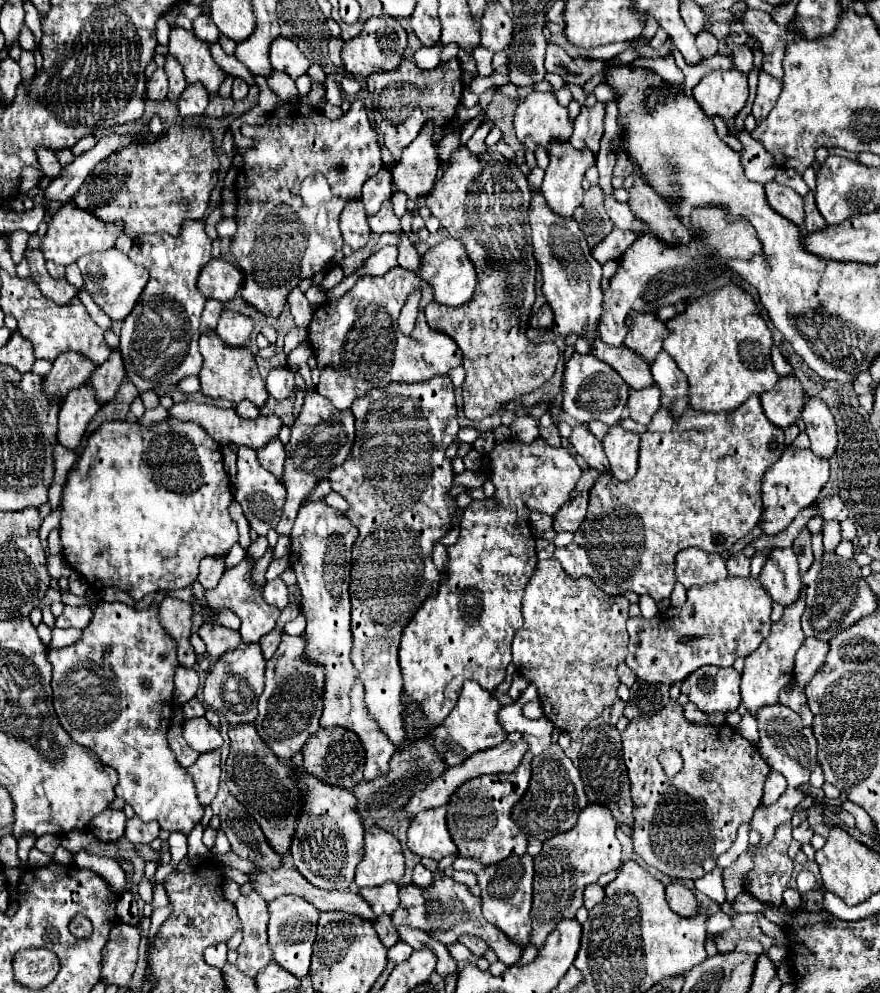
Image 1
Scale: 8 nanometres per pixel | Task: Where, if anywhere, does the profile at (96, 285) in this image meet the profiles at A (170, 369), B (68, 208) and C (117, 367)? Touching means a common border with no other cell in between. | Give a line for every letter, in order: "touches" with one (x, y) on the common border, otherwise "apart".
A: touches (144, 286)
B: touches (94, 251)
C: apart

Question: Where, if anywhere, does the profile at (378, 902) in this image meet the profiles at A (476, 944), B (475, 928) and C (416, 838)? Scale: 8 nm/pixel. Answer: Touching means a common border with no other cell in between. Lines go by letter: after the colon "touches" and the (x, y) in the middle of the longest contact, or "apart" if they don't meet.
A: apart
B: touches (398, 902)
C: apart

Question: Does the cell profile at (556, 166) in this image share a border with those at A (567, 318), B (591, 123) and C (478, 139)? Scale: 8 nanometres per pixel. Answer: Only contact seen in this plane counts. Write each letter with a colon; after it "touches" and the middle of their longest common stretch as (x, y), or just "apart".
A: touches (551, 207)
B: touches (582, 148)
C: apart

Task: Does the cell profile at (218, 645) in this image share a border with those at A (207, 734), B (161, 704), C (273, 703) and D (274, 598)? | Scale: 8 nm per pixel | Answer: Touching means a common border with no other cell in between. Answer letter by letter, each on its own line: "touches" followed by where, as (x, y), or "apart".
A: apart
B: apart
C: apart
D: apart

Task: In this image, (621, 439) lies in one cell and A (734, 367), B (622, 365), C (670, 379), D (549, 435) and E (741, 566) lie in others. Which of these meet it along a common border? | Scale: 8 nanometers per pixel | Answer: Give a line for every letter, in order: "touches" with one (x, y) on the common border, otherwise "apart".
A: apart
B: apart
C: apart
D: apart
E: apart

